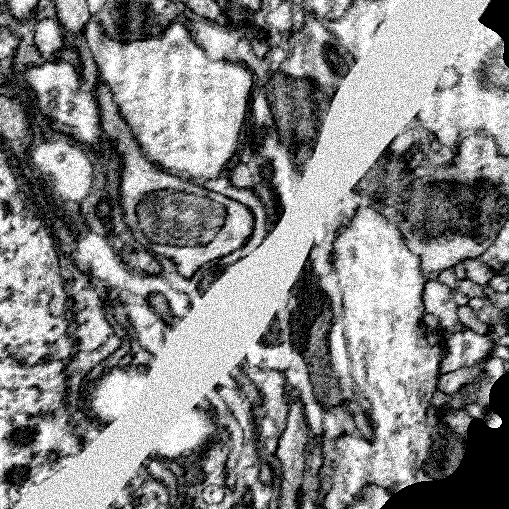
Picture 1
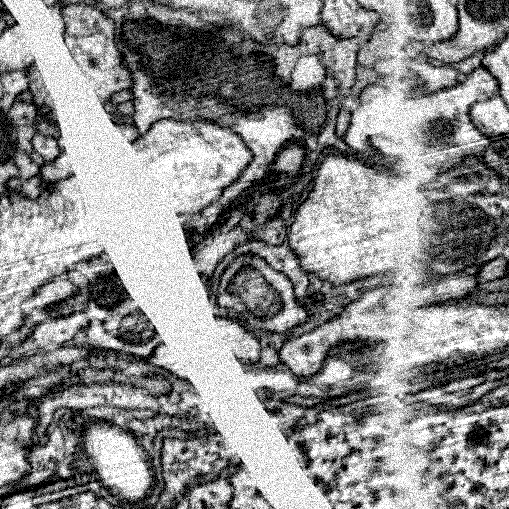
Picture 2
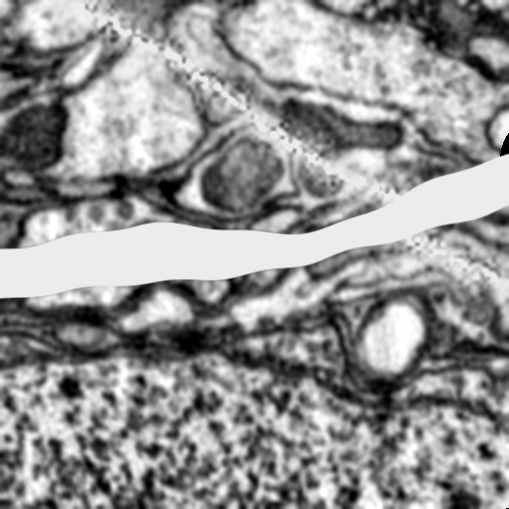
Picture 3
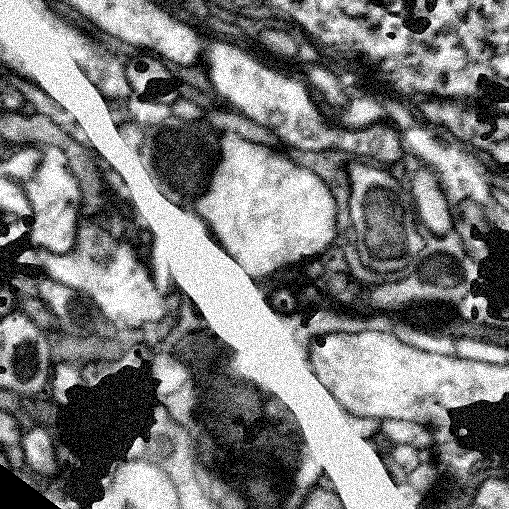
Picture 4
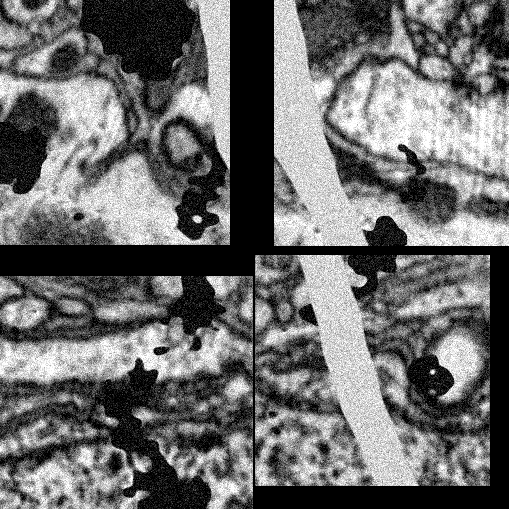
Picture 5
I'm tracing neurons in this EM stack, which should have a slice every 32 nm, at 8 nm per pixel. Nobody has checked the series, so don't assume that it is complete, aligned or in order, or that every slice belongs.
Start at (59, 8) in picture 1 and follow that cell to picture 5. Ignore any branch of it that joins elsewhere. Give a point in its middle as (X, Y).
(19, 315)

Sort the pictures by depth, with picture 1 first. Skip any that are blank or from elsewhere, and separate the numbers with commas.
1, 3, 4, 2, 5

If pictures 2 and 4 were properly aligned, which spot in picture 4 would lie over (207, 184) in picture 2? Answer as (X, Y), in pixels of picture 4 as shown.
(364, 345)

